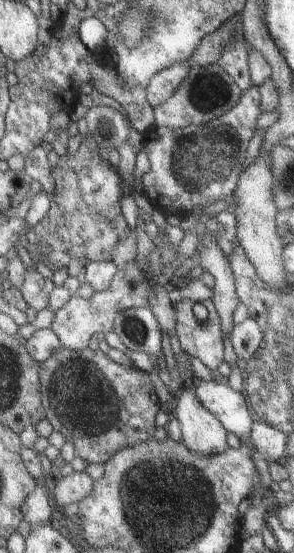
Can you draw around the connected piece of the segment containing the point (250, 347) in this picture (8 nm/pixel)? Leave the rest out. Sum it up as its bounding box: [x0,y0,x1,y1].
[230,317,264,362]

